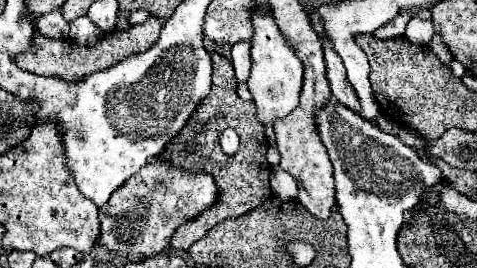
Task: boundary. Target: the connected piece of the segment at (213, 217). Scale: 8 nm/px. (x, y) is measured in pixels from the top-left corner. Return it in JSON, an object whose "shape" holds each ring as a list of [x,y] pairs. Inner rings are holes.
{"shape":[[[214,52],[212,68],[214,68],[214,74],[212,74],[210,94],[202,100],[202,104],[198,105],[192,118],[188,120],[188,124],[180,130],[180,134],[172,138],[162,152],[162,158],[176,166],[190,168],[192,172],[212,174],[216,178],[216,184],[220,186],[220,198],[216,200],[216,204],[174,232],[170,246],[180,250],[188,250],[214,224],[226,218],[238,218],[240,214],[254,210],[270,194],[270,184],[268,184],[270,164],[266,162],[268,140],[264,136],[264,126],[258,122],[256,107],[252,102],[246,102],[236,94],[238,80],[234,76],[234,68],[230,60]],[[229,127],[234,128],[240,136],[240,150],[234,156],[226,156],[220,150],[220,142],[218,142],[223,130]]]}

